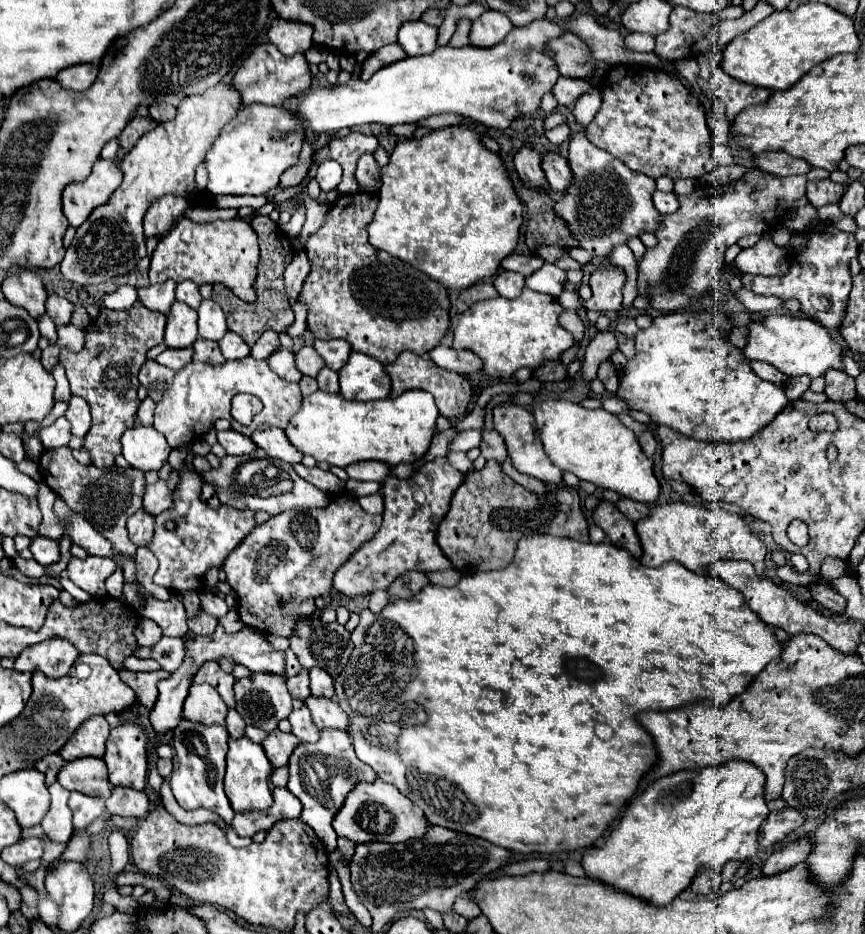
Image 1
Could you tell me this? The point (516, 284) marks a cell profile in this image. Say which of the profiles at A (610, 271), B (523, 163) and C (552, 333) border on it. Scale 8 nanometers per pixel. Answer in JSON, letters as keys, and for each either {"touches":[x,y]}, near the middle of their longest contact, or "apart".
{"A":"apart","B":"apart","C":{"touches":[512,297]}}

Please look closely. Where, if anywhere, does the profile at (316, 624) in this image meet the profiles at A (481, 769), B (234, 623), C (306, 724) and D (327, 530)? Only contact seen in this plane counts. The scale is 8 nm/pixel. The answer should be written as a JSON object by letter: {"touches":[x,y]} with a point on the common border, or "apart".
{"A":{"touches":[348,656]},"B":"apart","C":"apart","D":{"touches":[298,618]}}

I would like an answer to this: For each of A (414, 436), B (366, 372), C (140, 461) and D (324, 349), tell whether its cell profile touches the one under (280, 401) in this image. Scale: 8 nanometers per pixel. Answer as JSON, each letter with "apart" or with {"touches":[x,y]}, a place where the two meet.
{"A":{"touches":[294,413]},"B":"apart","C":{"touches":[163,435]},"D":"apart"}

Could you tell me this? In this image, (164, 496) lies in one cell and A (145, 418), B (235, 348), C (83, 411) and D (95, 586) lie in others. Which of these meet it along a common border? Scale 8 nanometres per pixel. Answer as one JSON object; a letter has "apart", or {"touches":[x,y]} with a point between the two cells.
{"A":"apart","B":"apart","C":"apart","D":"apart"}

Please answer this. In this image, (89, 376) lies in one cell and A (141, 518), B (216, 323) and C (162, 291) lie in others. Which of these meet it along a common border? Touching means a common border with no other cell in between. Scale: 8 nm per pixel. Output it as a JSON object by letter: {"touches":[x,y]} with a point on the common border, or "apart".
{"A":"apart","B":"apart","C":{"touches":[149,308]}}

